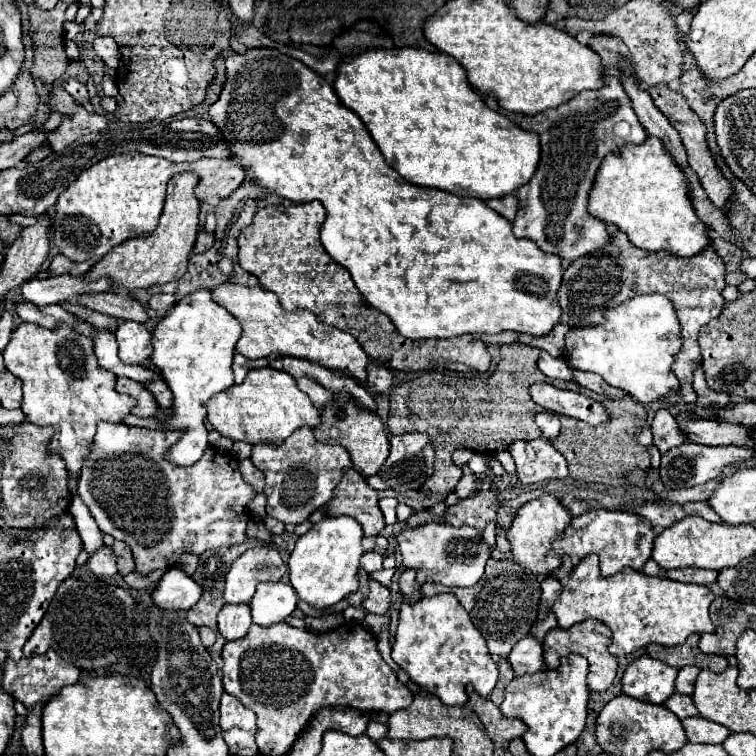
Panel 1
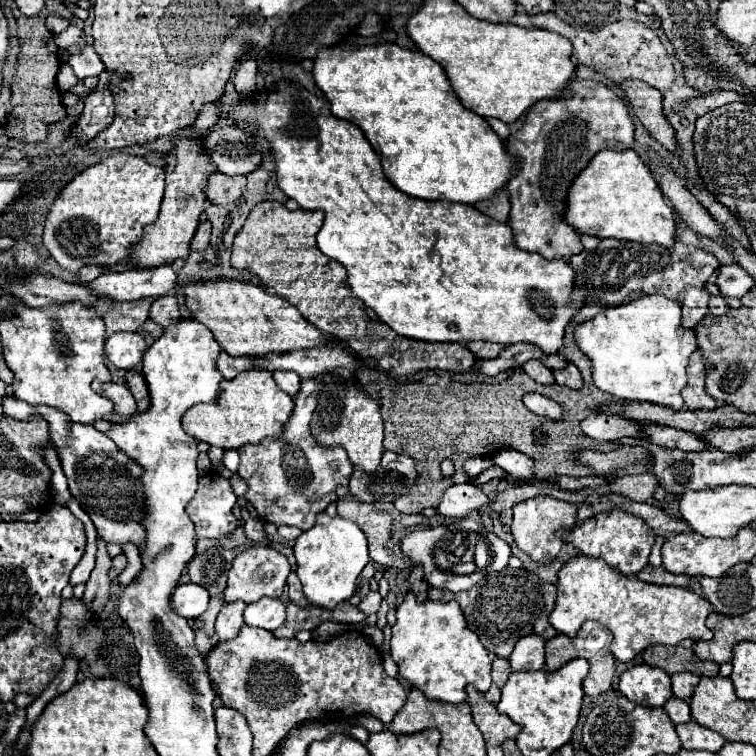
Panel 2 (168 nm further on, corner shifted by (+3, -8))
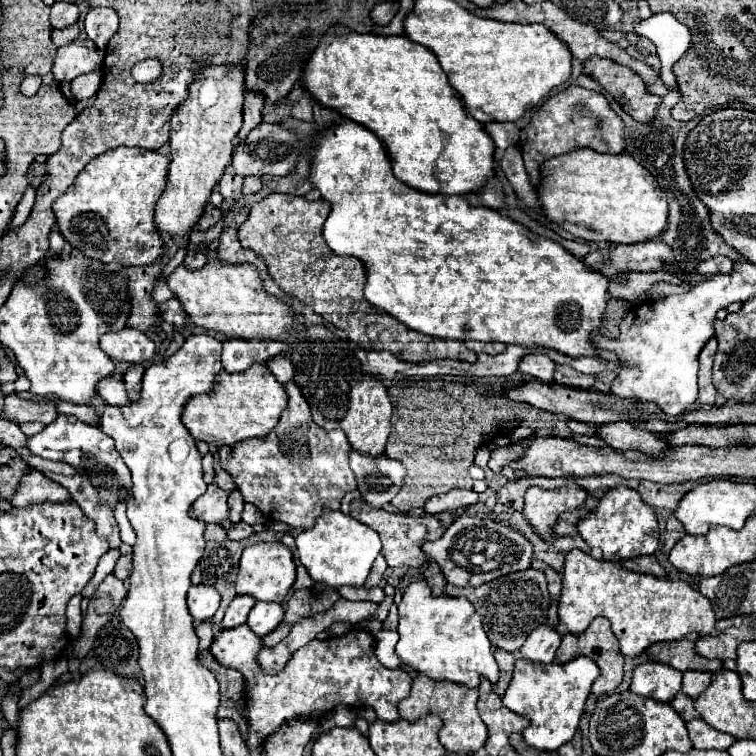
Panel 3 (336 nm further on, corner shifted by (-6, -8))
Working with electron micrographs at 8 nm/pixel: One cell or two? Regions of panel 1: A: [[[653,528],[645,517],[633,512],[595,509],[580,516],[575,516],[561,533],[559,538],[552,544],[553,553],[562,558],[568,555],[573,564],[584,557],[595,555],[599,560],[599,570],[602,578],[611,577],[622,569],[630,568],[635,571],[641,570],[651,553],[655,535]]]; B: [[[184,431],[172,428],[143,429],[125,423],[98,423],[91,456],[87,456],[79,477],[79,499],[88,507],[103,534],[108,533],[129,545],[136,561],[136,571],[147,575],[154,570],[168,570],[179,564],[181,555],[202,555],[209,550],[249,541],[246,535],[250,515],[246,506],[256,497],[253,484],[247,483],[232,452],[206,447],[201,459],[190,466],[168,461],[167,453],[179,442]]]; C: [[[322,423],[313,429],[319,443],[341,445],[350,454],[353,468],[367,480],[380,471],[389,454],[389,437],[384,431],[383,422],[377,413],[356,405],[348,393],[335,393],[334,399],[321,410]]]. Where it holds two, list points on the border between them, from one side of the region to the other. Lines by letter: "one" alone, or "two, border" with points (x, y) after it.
A: one
B: one
C: one

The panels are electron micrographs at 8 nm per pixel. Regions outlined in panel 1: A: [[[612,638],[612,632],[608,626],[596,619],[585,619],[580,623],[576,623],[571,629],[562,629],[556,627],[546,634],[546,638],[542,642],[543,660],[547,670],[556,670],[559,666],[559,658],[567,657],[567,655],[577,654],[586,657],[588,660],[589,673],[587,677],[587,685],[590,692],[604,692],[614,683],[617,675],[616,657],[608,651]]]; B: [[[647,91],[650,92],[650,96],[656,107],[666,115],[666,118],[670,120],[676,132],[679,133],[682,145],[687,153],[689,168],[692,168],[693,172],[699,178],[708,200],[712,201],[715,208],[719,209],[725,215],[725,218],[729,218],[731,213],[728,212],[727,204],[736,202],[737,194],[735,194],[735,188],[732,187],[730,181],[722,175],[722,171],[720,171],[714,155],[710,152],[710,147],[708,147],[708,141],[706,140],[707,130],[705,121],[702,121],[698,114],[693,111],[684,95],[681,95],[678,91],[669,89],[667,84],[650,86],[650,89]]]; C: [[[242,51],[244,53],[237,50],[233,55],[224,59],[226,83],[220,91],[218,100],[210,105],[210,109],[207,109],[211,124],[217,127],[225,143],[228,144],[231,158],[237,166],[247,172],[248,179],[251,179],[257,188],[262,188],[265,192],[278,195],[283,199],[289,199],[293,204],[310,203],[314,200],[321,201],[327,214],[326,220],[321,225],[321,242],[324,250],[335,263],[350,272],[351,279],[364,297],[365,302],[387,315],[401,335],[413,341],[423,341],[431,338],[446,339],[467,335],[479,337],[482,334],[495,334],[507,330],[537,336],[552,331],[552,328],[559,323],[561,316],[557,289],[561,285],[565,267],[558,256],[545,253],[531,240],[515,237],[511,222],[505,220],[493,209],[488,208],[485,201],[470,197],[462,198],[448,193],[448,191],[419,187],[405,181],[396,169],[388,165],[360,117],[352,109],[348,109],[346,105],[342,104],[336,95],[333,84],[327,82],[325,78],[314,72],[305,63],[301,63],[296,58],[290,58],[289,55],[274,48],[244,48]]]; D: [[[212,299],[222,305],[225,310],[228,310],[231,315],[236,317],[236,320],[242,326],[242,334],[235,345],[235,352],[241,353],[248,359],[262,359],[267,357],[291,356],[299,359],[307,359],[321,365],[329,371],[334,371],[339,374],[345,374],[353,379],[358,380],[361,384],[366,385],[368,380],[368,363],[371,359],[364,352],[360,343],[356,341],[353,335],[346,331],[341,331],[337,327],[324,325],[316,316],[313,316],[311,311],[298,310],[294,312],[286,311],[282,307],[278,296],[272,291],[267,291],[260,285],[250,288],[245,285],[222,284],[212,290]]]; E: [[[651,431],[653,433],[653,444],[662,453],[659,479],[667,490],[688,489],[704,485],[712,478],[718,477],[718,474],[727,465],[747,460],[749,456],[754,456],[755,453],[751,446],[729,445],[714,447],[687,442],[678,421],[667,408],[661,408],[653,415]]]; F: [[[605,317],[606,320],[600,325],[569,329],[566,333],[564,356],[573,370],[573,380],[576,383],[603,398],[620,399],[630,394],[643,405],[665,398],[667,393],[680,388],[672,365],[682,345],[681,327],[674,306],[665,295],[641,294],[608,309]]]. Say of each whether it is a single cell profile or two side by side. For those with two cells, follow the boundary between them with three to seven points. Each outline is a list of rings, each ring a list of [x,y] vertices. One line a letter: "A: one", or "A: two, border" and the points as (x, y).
A: one
B: one
C: one
D: one
E: two, border (687, 442), (670, 448), (661, 455)
F: two, border (573, 370), (578, 368), (596, 372), (609, 384), (622, 388), (627, 393)

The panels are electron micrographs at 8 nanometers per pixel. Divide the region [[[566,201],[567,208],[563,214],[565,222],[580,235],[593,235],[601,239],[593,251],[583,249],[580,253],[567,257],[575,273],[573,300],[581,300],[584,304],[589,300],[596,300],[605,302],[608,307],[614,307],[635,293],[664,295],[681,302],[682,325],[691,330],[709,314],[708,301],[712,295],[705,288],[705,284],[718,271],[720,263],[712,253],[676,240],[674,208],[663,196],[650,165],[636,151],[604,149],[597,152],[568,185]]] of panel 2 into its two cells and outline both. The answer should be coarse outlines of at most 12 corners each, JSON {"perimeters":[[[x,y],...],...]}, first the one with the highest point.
{"perimeters":[[[633,149],[593,155],[568,185],[580,235],[676,242],[674,208]],[[601,239],[567,257],[573,300],[614,307],[635,293],[709,314],[712,253],[679,240]]]}

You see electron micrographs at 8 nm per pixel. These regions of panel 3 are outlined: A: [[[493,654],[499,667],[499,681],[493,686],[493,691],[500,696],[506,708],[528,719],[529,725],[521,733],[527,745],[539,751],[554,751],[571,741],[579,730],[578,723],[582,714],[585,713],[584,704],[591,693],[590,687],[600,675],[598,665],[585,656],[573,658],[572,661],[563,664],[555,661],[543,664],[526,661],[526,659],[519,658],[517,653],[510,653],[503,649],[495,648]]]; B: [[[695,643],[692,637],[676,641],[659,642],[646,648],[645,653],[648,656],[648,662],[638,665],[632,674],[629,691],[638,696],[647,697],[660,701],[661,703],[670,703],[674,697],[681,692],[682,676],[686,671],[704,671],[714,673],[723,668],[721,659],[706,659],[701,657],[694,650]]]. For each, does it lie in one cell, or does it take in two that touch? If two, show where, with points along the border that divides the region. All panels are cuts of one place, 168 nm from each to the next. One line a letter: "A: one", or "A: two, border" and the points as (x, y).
A: two, border (518, 657), (513, 664), (511, 680), (501, 697)
B: two, border (648, 660), (664, 662), (682, 673)

